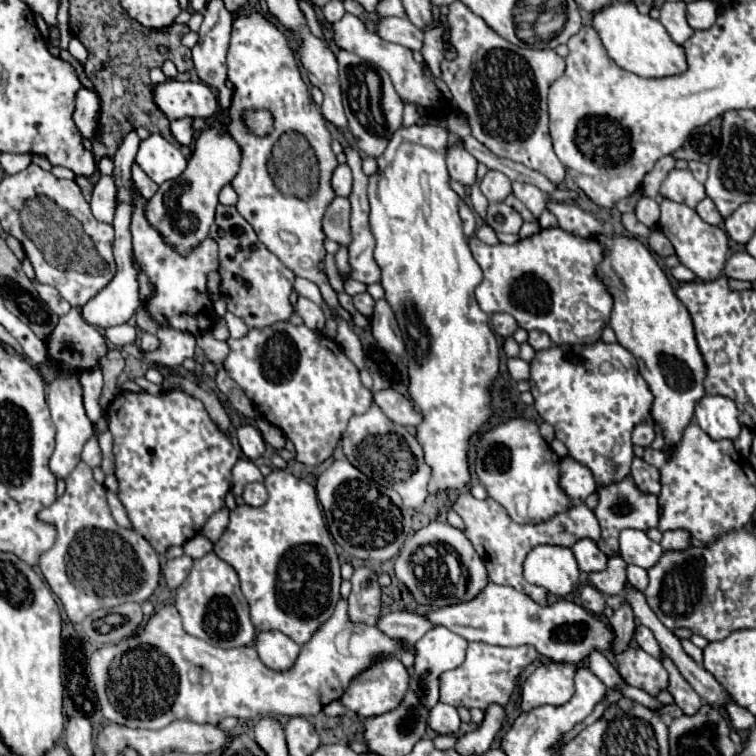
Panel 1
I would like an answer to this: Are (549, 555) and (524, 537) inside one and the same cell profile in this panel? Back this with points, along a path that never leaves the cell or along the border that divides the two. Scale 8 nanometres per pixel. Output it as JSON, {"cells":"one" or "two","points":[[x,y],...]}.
{"cells":"two","points":[[549,593],[545,588],[532,585],[525,580],[524,561],[527,554],[533,548],[540,545],[562,546],[572,549]]}

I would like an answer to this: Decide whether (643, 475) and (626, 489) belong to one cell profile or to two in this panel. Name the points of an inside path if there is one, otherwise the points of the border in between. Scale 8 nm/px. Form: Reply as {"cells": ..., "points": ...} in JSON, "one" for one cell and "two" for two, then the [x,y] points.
{"cells":"two","points":[[630,475],[632,475],[635,484],[637,484],[637,486],[643,492],[658,496]]}

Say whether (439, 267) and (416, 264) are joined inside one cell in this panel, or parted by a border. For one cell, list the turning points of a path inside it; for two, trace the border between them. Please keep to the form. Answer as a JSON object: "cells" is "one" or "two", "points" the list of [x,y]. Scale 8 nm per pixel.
{"cells":"one","points":[[416,260]]}

